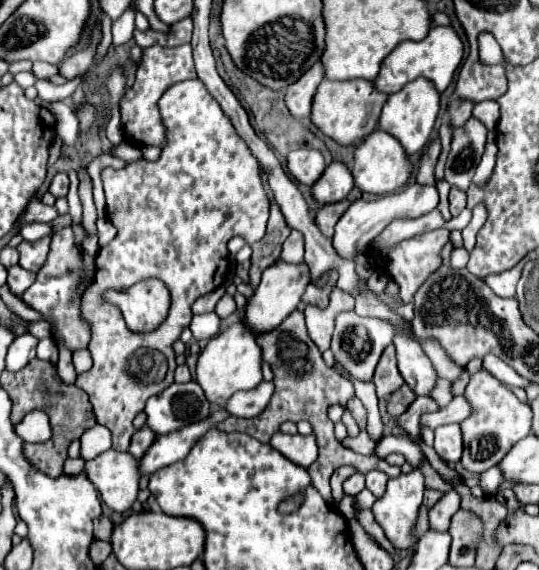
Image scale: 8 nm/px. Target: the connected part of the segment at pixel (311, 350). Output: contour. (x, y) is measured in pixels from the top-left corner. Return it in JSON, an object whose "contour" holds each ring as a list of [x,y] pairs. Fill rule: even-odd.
{"contour":[[[294,310],[280,326],[276,326],[270,332],[262,332],[258,334],[258,344],[264,350],[264,360],[270,364],[272,372],[274,372],[274,394],[270,404],[266,406],[266,410],[260,416],[254,418],[226,418],[226,422],[218,424],[218,430],[224,432],[246,432],[250,436],[254,436],[256,440],[260,440],[262,444],[268,444],[270,438],[280,430],[280,424],[290,420],[292,414],[292,422],[298,420],[308,420],[318,436],[318,460],[308,468],[310,476],[312,476],[312,484],[318,488],[318,492],[322,494],[322,498],[332,506],[334,498],[330,492],[330,474],[344,464],[352,464],[356,466],[358,472],[366,474],[370,470],[382,470],[388,476],[398,476],[402,474],[400,466],[390,466],[386,460],[370,460],[368,456],[360,456],[356,452],[346,450],[338,440],[334,440],[332,434],[332,420],[328,418],[326,410],[330,404],[346,404],[352,396],[354,396],[354,386],[348,378],[340,376],[334,368],[328,368],[316,348],[316,344],[310,340],[308,330],[306,330],[306,322],[304,322],[304,314],[300,310]]]}

